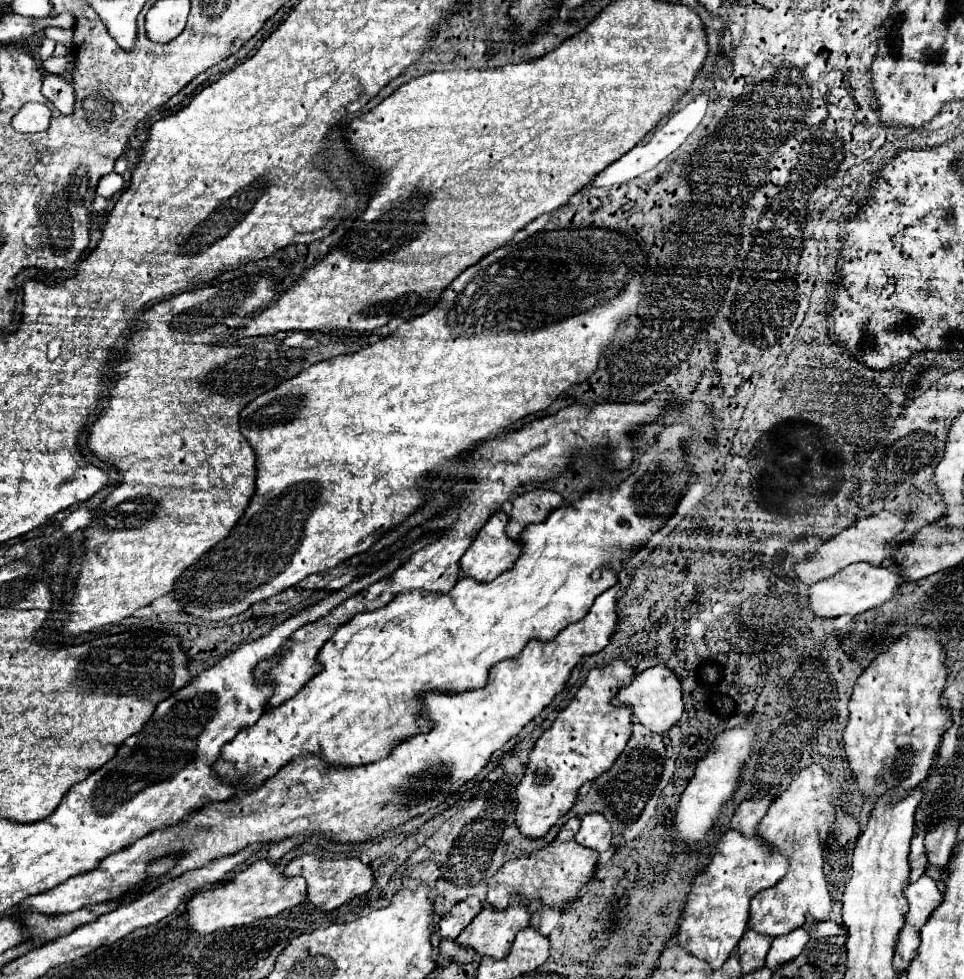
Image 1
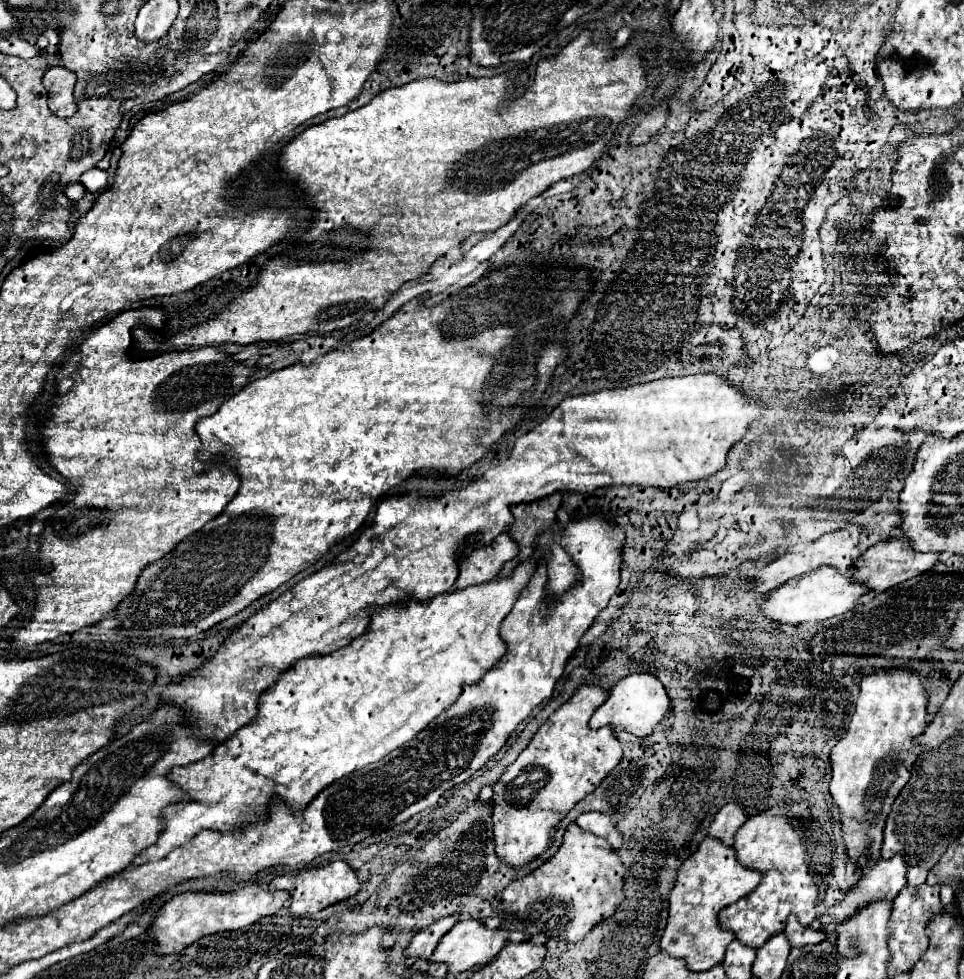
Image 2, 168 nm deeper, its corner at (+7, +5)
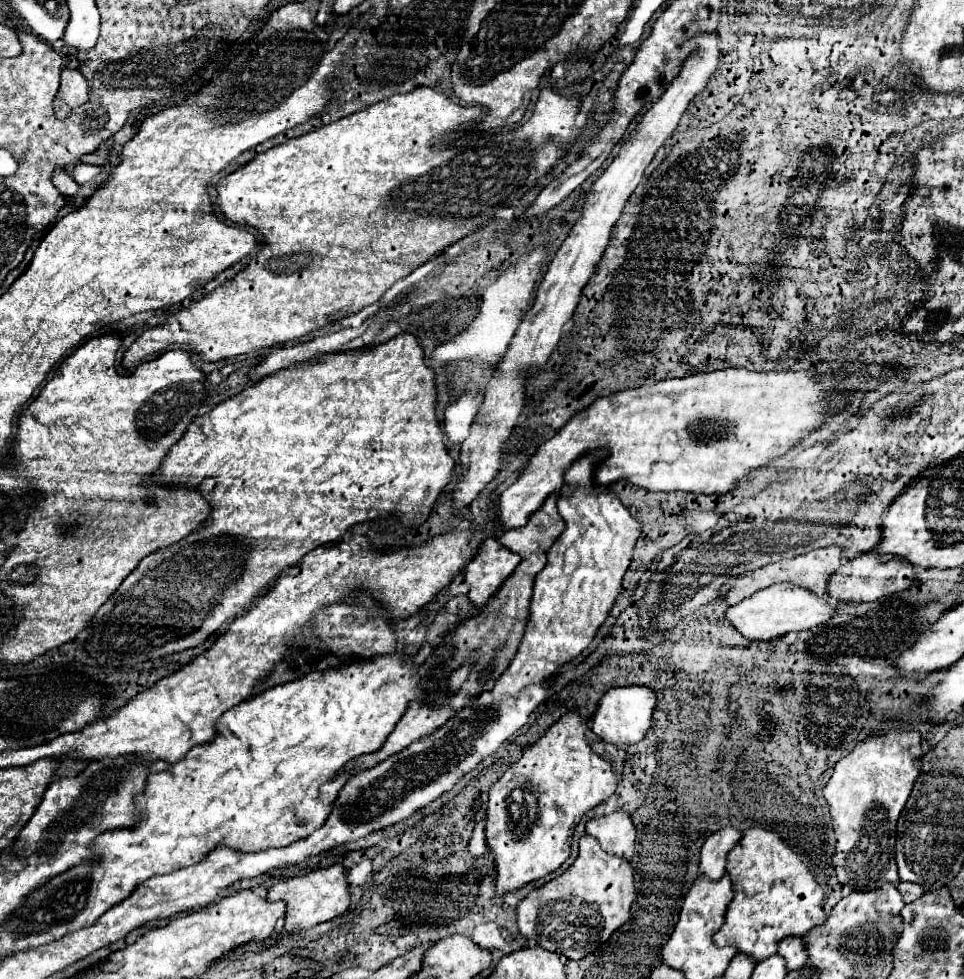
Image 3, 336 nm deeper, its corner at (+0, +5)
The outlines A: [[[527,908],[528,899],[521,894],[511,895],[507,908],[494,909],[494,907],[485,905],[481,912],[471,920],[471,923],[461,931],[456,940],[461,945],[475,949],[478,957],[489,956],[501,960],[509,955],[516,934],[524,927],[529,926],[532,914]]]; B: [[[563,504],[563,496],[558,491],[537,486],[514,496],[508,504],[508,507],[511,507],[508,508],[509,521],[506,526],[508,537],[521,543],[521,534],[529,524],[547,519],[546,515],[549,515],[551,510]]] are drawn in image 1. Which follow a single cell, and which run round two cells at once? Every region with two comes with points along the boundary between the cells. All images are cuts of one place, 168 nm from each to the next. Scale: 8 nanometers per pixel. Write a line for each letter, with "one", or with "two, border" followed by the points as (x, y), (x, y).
A: one
B: one

